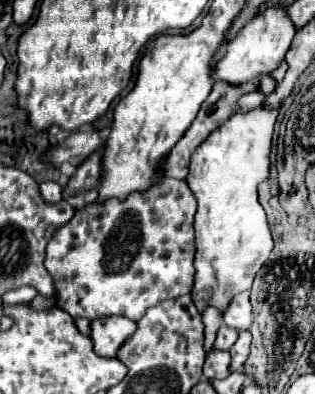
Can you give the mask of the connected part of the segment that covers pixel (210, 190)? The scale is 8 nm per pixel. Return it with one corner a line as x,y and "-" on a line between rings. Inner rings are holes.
264,105
258,109
250,109
248,113
238,111
236,115
228,117
222,127
210,133
208,139
202,145
198,145
198,149
192,153
186,183
198,201
196,223
194,223
196,281
192,289
192,301
198,305
200,311
204,311
206,305
214,305
220,311
224,311
226,303
230,303
230,297
234,293
240,293
242,289
250,289
256,273
266,263
274,247
266,213
258,203
256,189
270,175
270,149
272,149
272,135
274,135
274,123
278,119
278,111
280,109
264,109

